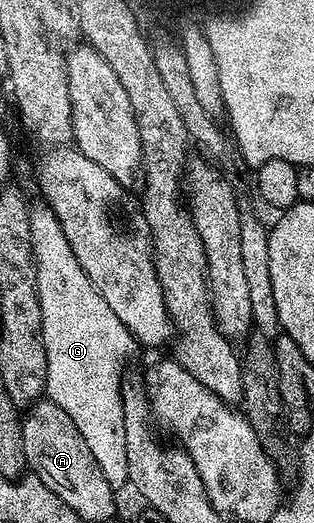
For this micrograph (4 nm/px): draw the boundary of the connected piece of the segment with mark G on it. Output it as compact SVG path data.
M47 205L39 206L33 206L29 215L36 288L42 305L42 337L46 345L46 395L66 409L74 421L74 429L82 433L94 461L98 461L102 477L110 481L113 489L120 489L128 483L122 380L124 366L138 351L138 344L130 329L118 321L114 309L102 301L82 265L78 265L78 257L74 257L74 249L70 249L58 217L54 217Z

